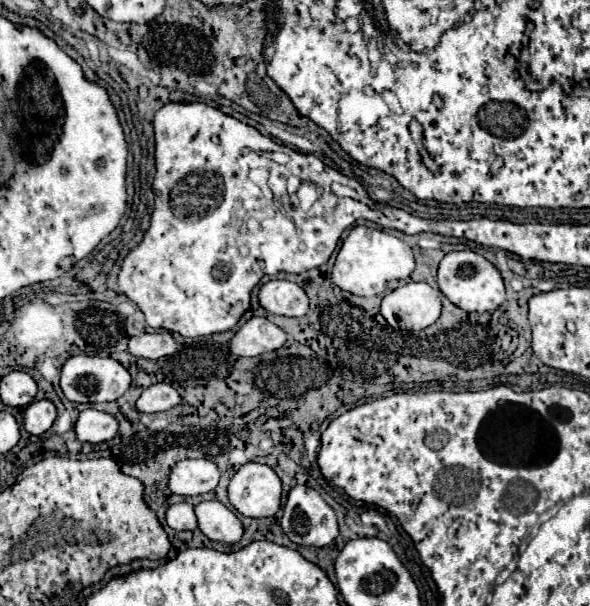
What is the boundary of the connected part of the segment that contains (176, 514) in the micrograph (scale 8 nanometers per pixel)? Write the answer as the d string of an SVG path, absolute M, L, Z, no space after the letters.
M187 502L171 504L165 514L165 522L173 530L193 530L197 528L197 518L193 512L193 506Z

